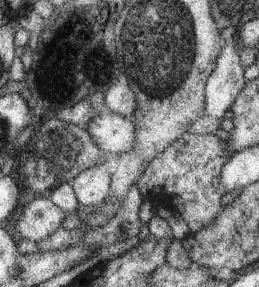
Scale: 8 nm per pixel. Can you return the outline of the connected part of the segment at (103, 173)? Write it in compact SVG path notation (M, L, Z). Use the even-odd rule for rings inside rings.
M106 160L84 170L69 183L74 190L78 203L84 206L101 205L111 195L112 172Z

